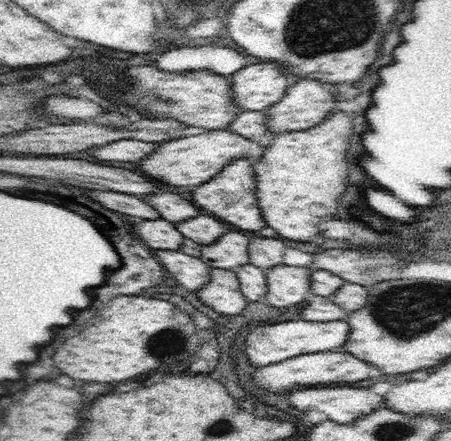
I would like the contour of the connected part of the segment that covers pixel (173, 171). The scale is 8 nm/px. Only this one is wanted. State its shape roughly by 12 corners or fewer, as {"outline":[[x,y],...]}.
{"outline":[[225,128],[164,141],[136,162],[163,186],[199,186],[264,147]]}

